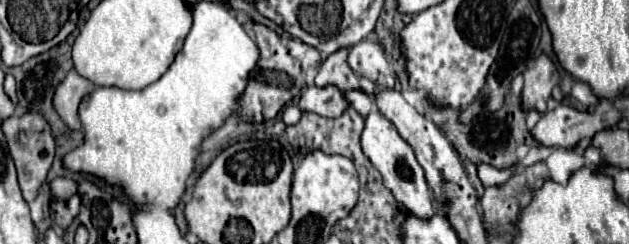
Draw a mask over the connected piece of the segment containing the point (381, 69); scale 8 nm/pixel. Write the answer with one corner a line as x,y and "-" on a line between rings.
363,40
355,46
351,46
347,62
357,76
367,78
367,80
371,80
383,88
395,86
395,70
387,62
385,46
381,42

